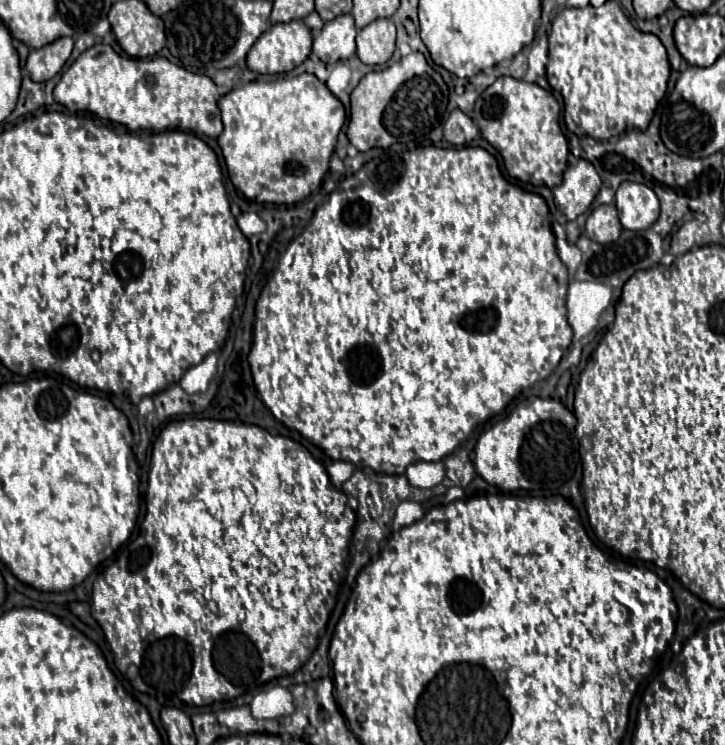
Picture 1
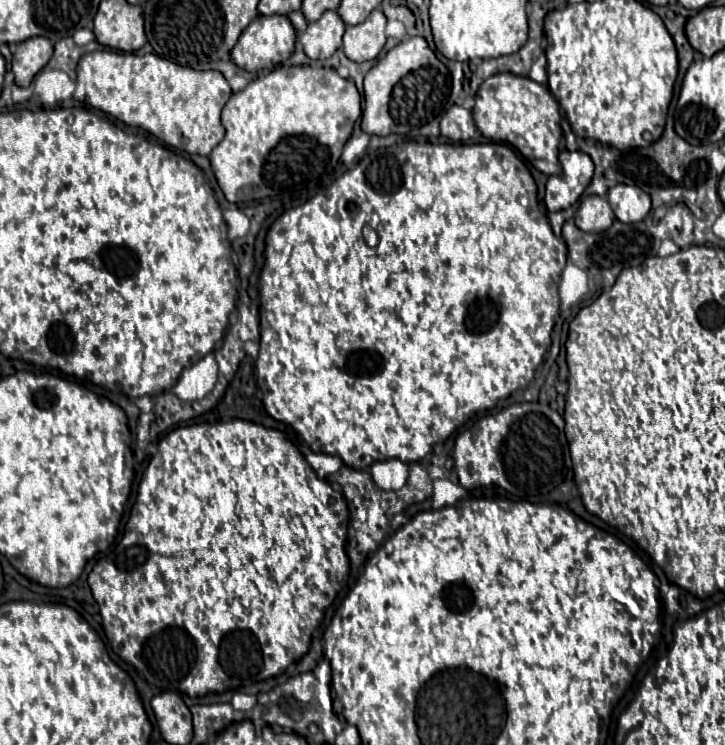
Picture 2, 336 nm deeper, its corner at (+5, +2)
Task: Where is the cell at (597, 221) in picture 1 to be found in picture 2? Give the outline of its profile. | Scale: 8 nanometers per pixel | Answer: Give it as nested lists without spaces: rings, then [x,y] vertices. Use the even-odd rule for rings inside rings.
[[[587,195],[577,213],[575,213],[575,225],[585,233],[599,233],[611,227],[615,215],[605,197],[599,195]]]

